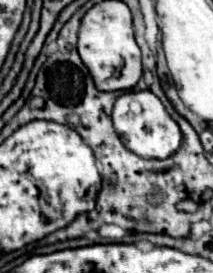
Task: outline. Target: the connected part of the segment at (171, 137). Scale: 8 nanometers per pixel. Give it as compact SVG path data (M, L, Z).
M134 92L134 94L122 94L114 106L112 112L114 120L114 130L124 142L128 150L142 158L168 158L174 154L180 146L182 134L178 124L170 118L162 102L152 94L152 92Z

